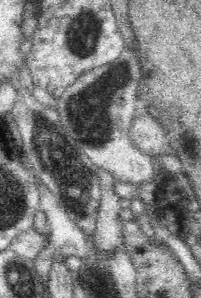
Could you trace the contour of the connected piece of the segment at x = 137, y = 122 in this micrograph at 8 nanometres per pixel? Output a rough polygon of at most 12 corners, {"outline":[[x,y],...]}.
{"outline":[[149,113],[133,117],[135,147],[153,158],[167,151],[166,132]]}

